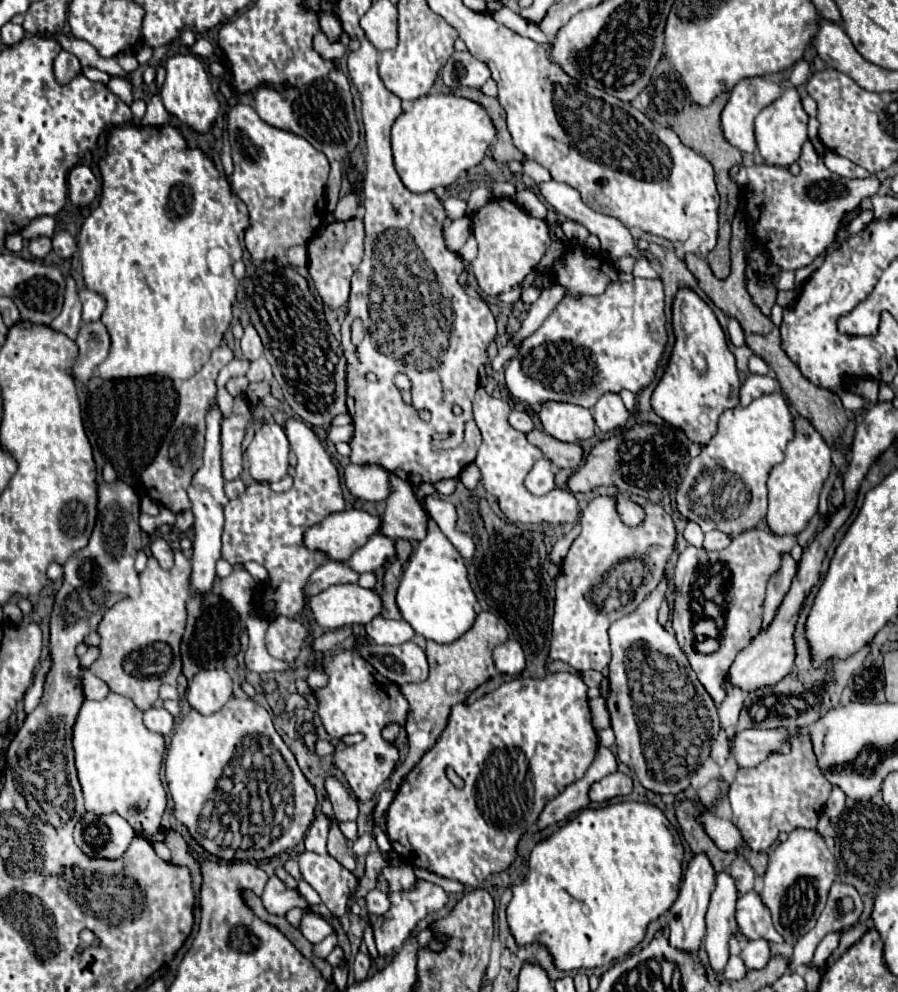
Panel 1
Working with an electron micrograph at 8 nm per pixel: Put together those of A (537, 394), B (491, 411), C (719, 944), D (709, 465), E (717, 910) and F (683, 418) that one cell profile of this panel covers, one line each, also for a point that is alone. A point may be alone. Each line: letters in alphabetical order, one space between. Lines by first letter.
A
B
C E
D
F

